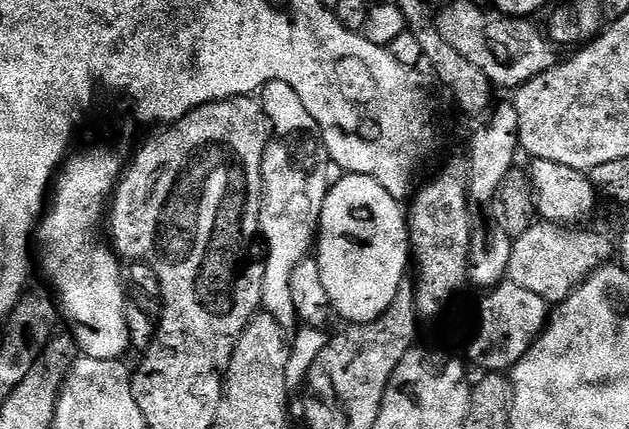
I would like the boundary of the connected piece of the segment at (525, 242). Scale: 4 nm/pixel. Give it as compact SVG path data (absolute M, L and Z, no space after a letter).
M532 222L525 233L512 240L506 276L508 282L539 295L551 305L558 305L580 285L598 265L608 262L613 245L603 236L577 227L564 227L558 222Z

